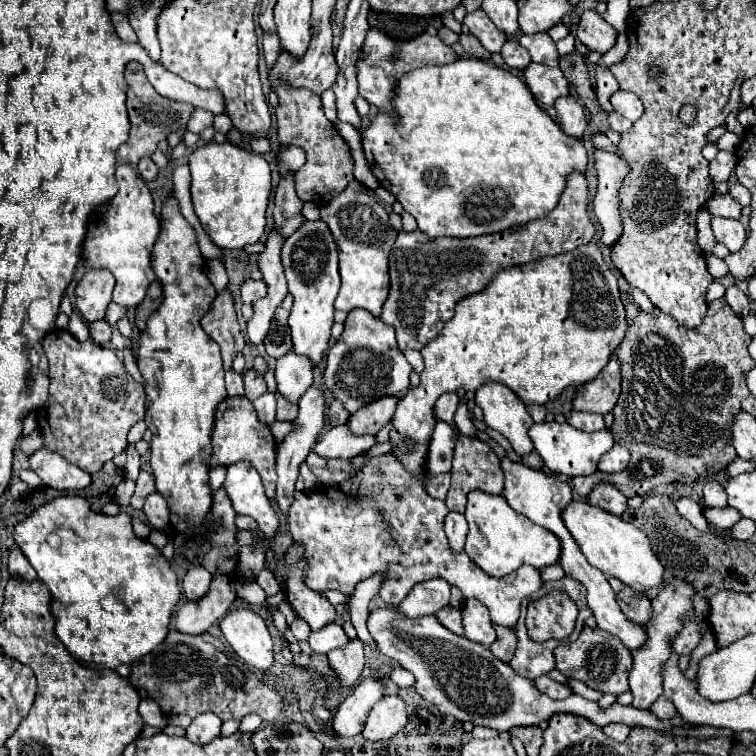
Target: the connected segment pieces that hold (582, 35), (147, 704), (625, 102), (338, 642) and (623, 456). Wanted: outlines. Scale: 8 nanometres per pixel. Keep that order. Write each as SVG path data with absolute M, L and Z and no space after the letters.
M585 11L577 25L577 37L587 49L605 53L615 45L617 31L613 25L609 25L597 11Z
M149 697L139 703L139 713L141 713L143 721L145 721L147 725L151 725L151 727L165 727L165 725L167 725L167 719L165 719L165 715L161 713L159 705L157 705L153 699L149 699Z
M619 89L611 95L611 105L617 113L627 117L629 121L637 121L643 115L643 103L635 93L627 93Z
M331 623L323 627L321 631L313 631L309 635L309 645L315 653L329 653L333 649L345 647L349 643L349 637L345 635L343 627L339 623Z
M615 445L611 451L603 455L599 461L599 471L603 473L621 473L629 465L629 451L623 445Z

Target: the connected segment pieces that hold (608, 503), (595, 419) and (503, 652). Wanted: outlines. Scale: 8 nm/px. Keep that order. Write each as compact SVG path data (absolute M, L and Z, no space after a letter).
M609 481L597 483L597 485L591 489L587 501L589 501L591 505L603 507L605 511L611 511L613 515L621 515L621 513L627 509L627 497L625 497L615 485L611 485Z
M573 411L569 423L573 427L577 427L577 429L583 429L583 431L599 431L599 429L605 427L603 415L599 415L599 413L585 413L585 411Z
M499 625L495 629L497 629L497 639L489 645L489 649L499 661L509 663L515 655L515 647L517 647L515 631L507 631L505 627L499 627Z

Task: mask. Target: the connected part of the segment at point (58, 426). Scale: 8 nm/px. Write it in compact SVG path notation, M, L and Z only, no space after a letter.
M55 329L43 339L43 349L49 359L51 387L37 421L45 435L45 447L83 471L97 473L105 461L125 451L129 429L145 417L145 389L133 381L113 349L99 347L91 339L81 343L69 331Z

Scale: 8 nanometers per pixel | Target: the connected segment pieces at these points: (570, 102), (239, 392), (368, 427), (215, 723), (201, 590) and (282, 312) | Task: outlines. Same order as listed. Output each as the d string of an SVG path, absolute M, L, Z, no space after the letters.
M567 95L567 97L557 99L555 101L555 111L557 111L561 127L567 135L581 137L585 133L585 127L587 127L585 111L583 111L583 105L575 97Z
M233 368L225 372L225 387L229 397L244 396L244 389L240 389L240 380L244 372L236 373Z
M383 397L377 403L369 403L367 407L361 407L349 417L347 421L349 431L353 435L377 435L391 421L395 405L397 399Z
M215 713L197 715L193 719L193 723L187 727L187 739L191 739L193 743L199 743L199 745L209 743L219 733L221 733L221 719Z
M193 567L191 571L187 571L185 579L183 579L183 589L189 601L199 601L203 599L203 595L207 595L209 585L211 585L211 573L203 567Z
M287 295L285 301L281 303L279 311L275 313L275 319L271 321L271 331L267 333L267 339L265 339L265 347L267 347L267 353L275 359L283 357L287 351L291 351L293 343L291 343L291 331L287 327L287 317L293 309L293 295Z

